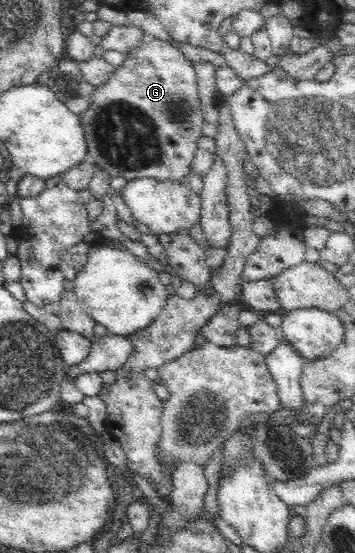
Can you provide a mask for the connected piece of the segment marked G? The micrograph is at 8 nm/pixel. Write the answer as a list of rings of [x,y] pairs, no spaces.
[[[144,34],[139,43],[122,53],[122,64],[112,69],[111,75],[99,85],[96,85],[89,96],[89,105],[87,109],[79,114],[79,121],[87,142],[87,157],[97,168],[101,168],[106,174],[113,176],[122,176],[124,180],[135,178],[154,178],[160,182],[180,182],[186,184],[186,178],[191,174],[190,164],[194,160],[196,150],[198,150],[198,140],[204,136],[204,113],[199,108],[197,100],[197,78],[196,69],[192,66],[193,62],[178,49],[171,41],[159,40],[154,36]]]

